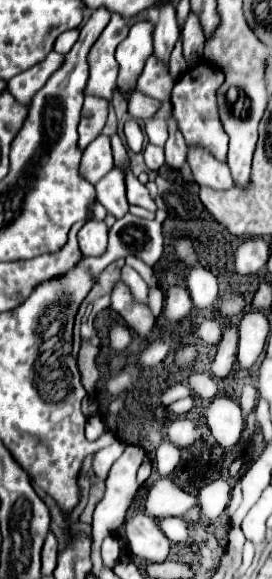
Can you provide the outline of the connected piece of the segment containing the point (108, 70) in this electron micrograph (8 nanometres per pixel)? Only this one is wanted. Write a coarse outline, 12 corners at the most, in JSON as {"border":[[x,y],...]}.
{"border":[[121,16],[101,32],[89,52],[85,94],[111,100],[117,82],[115,48],[127,38]]}

